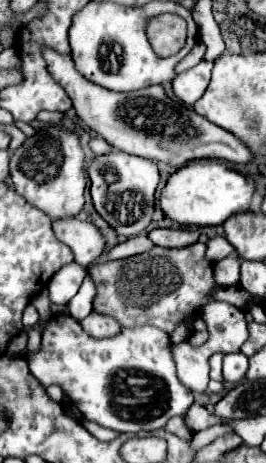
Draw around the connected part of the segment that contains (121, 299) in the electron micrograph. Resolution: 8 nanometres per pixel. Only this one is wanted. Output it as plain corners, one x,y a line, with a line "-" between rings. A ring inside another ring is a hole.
192,244
190,248
154,248
150,252
126,258
94,264
88,268
88,276
96,284
96,296
92,306
100,314
114,316
120,326
150,324
168,334
184,320
184,316
196,314
208,302
208,292
216,286
212,264
204,258
206,244

